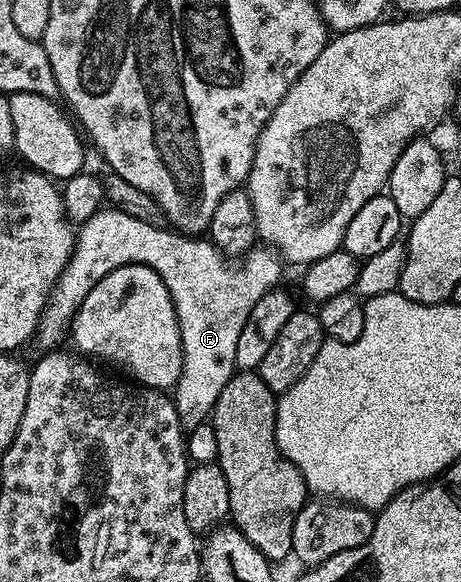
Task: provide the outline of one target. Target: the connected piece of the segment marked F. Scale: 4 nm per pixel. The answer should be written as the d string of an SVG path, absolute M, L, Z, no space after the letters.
M101 207L86 223L79 225L72 256L44 304L36 336L45 344L45 349L55 349L59 345L56 343L69 335L72 320L86 294L90 294L106 274L124 264L145 264L162 278L174 302L182 342L182 372L174 389L174 399L180 427L190 430L211 417L222 386L226 386L232 373L237 371L234 350L238 350L238 337L242 326L246 326L246 318L250 318L250 310L254 310L262 294L281 283L281 257L267 247L252 248L239 261L241 264L227 262L224 253L208 238L181 234L168 226L150 226L122 210Z

